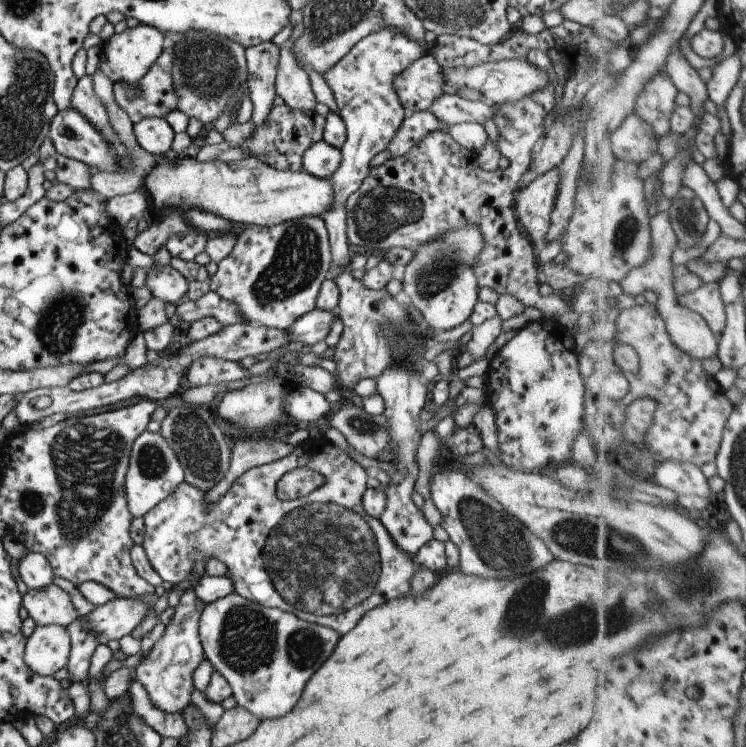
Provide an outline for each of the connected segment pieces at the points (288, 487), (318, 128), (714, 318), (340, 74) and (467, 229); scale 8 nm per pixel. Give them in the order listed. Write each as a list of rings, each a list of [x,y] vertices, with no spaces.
[[[311,467],[287,472],[276,484],[276,496],[283,501],[304,498],[324,484],[324,476]]]
[[[286,104],[274,106],[268,114],[268,120],[262,126],[256,126],[250,141],[246,140],[238,148],[250,154],[250,157],[265,162],[268,166],[280,170],[302,172],[304,171],[304,152],[313,144],[323,140],[325,124],[326,119],[316,111],[294,110]]]
[[[721,282],[705,283],[700,290],[678,298],[688,308],[703,314],[710,322],[712,330],[722,338],[728,322],[727,306],[724,302]]]
[[[386,28],[359,40],[334,68],[330,68],[330,72],[323,74],[347,128],[347,139],[340,149],[342,162],[330,178],[334,202],[332,202],[332,208],[323,216],[329,234],[332,256],[328,276],[334,280],[338,274],[342,274],[350,266],[355,255],[355,250],[347,239],[346,201],[368,176],[372,158],[386,149],[388,142],[396,136],[407,114],[394,90],[394,78],[428,52],[429,43],[420,44],[406,38],[404,34],[398,34]]]
[[[464,226],[456,232],[446,232],[414,252],[412,261],[405,266],[402,288],[410,298],[411,306],[420,310],[424,321],[433,330],[447,331],[466,322],[479,301],[480,287],[472,266],[484,250],[482,232],[476,226]]]

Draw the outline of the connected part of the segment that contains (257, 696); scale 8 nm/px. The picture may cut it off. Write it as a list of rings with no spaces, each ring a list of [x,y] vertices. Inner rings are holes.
[[[234,592],[205,605],[199,620],[199,637],[206,659],[232,686],[237,705],[246,708],[260,720],[268,720],[282,718],[296,706],[304,684],[312,678],[318,666],[328,660],[341,634],[333,628],[304,621],[280,608],[262,606]]]

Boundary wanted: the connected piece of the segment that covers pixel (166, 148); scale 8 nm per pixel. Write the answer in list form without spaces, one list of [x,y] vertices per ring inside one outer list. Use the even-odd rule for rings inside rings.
[[[148,117],[134,123],[134,134],[138,144],[150,154],[171,152],[175,132],[164,117]]]

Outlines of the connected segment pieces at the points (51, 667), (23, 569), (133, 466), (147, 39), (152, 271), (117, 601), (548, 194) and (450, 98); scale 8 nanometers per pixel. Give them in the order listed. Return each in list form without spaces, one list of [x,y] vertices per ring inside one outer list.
[[[37,626],[27,637],[24,662],[34,674],[53,675],[68,664],[71,646],[67,627]]]
[[[27,550],[26,556],[20,558],[19,576],[29,590],[48,588],[54,582],[54,571],[47,558],[38,552]]]
[[[142,432],[132,446],[129,467],[125,474],[125,492],[128,510],[134,518],[143,517],[156,504],[170,496],[178,486],[185,482],[184,468],[170,444],[158,432]]]
[[[140,24],[136,27],[126,28],[122,33],[116,33],[102,44],[98,70],[113,83],[126,82],[130,86],[128,98],[132,98],[140,92],[140,86],[138,86],[140,80],[162,54],[164,37],[161,31],[148,24]]]
[[[154,263],[147,270],[145,285],[153,297],[177,306],[186,299],[188,282],[180,271],[170,265],[158,268]]]
[[[140,596],[138,598],[116,597],[104,606],[96,606],[85,618],[90,632],[94,632],[94,636],[100,640],[100,643],[106,643],[109,640],[120,640],[123,636],[132,634],[132,630],[142,622],[150,610],[150,605],[143,602]]]
[[[553,168],[530,182],[526,188],[518,190],[516,199],[516,220],[530,236],[531,243],[538,247],[545,240],[550,226],[550,214],[554,209],[558,184],[559,168]]]
[[[444,93],[438,96],[430,110],[439,120],[452,126],[460,122],[474,122],[484,126],[488,120],[492,120],[498,114],[493,103],[485,99],[466,100],[459,93]]]

